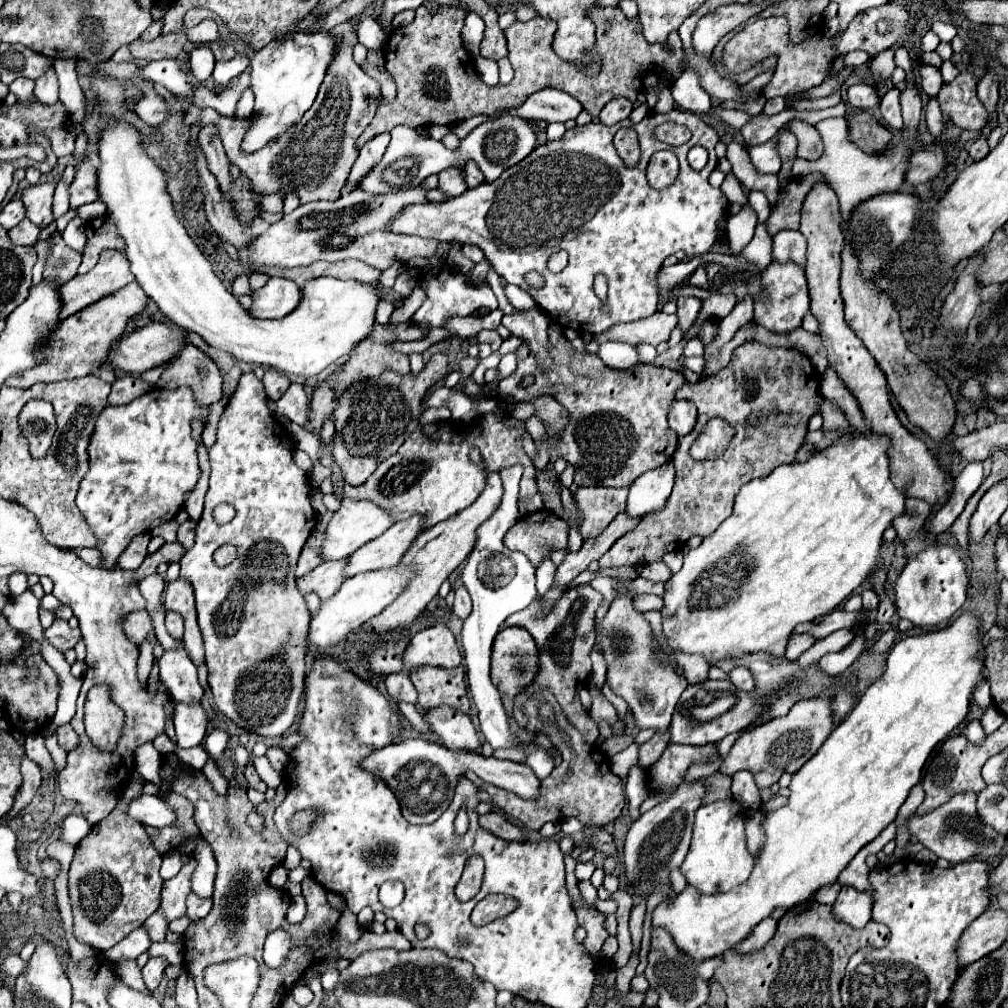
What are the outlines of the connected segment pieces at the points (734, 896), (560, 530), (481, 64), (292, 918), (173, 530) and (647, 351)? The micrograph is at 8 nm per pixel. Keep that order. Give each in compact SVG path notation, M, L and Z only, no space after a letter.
M963 613L953 625L941 629L941 631L935 631L935 633L925 633L925 635L917 635L917 637L905 637L901 641L897 641L893 645L893 649L889 651L889 657L887 657L887 671L883 673L881 679L877 679L867 691L865 695L859 699L857 707L845 717L845 721L841 721L841 725L837 725L833 729L833 733L827 737L827 741L821 745L821 749L815 753L815 757L801 769L793 775L791 783L789 783L789 801L785 807L773 811L773 813L767 813L765 819L763 819L763 829L765 829L765 843L761 847L761 851L755 855L755 867L753 867L753 873L751 877L741 883L741 887L735 887L727 893L713 893L713 895L705 895L697 889L693 889L691 885L687 885L679 895L671 897L669 901L663 901L659 903L655 909L653 909L653 915L651 915L651 927L661 927L665 929L671 937L673 937L673 943L677 945L677 949L681 949L685 955L689 955L693 961L705 961L705 959L711 959L711 957L717 957L721 953L725 953L727 949L733 949L741 939L749 937L749 933L753 933L753 929L765 919L769 917L775 909L791 909L795 905L801 905L805 903L807 899L811 899L811 895L825 887L825 885L833 885L839 877L839 873L849 865L849 861L857 855L857 851L861 847L865 847L867 843L871 843L891 821L895 821L897 817L897 811L899 807L905 803L911 787L922 778L924 765L928 757L933 752L933 747L947 739L949 733L963 723L963 719L967 717L967 711L969 711L969 697L971 693L977 689L977 685L981 685L981 681L985 679L983 677L983 659L979 659L979 655L983 653L983 645L981 645L981 635L977 631L979 627L979 621L973 613Z
M537 511L519 519L505 535L505 545L521 551L537 567L553 549L567 549L569 525L551 511Z
M480 55L475 58L475 67L481 80L489 85L495 86L499 82L499 69L496 62L485 59Z
M299 895L299 897L293 897L293 901L289 905L287 921L289 923L299 923L303 917L305 917L305 899Z
M173 519L173 521L165 521L165 525L157 525L157 529L153 529L151 531L151 535L161 535L165 541L175 541L177 537L177 521Z
M637 345L635 349L637 349L637 353L639 353L639 361L641 361L641 363L653 363L655 357L657 357L655 347L651 347L651 345Z

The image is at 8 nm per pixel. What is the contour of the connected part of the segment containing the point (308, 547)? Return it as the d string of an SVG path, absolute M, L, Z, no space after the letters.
M313 531L313 533L309 535L307 543L305 543L303 549L301 549L299 561L297 561L297 571L295 571L297 577L305 575L307 571L311 571L311 569L315 569L319 563L323 563L321 555L319 555L319 547L321 547L323 539L325 539L325 535L319 533L319 531Z

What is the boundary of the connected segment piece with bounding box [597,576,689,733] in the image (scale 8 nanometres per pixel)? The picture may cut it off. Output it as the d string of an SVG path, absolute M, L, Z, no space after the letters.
M640 576L635 578L629 586L628 593L615 597L615 601L611 603L603 619L603 625L599 629L601 635L597 635L601 653L605 655L605 661L607 661L607 681L613 693L623 697L629 703L635 715L635 725L639 729L655 729L659 733L667 731L675 703L679 701L681 693L689 683L685 677L679 677L671 667L661 665L655 659L655 651L651 649L653 647L651 625L645 621L645 617L639 611L633 609L631 601L636 594L663 596L664 590L664 583L655 583Z

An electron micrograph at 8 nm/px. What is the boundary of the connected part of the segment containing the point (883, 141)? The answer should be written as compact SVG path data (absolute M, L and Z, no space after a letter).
M867 111L851 113L847 131L849 131L851 141L869 155L881 153L889 145L891 137L893 137L891 131L885 129L883 125L879 125L879 121Z

